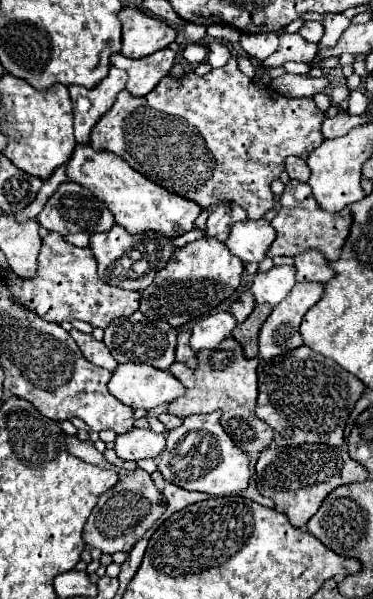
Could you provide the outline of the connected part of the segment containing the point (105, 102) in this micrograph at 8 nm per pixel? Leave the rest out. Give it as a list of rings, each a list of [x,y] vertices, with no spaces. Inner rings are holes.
[[[110,67],[108,75],[92,89],[70,85],[74,105],[74,135],[78,143],[90,143],[88,135],[94,123],[112,107],[116,95],[126,87],[128,75],[122,69]]]

